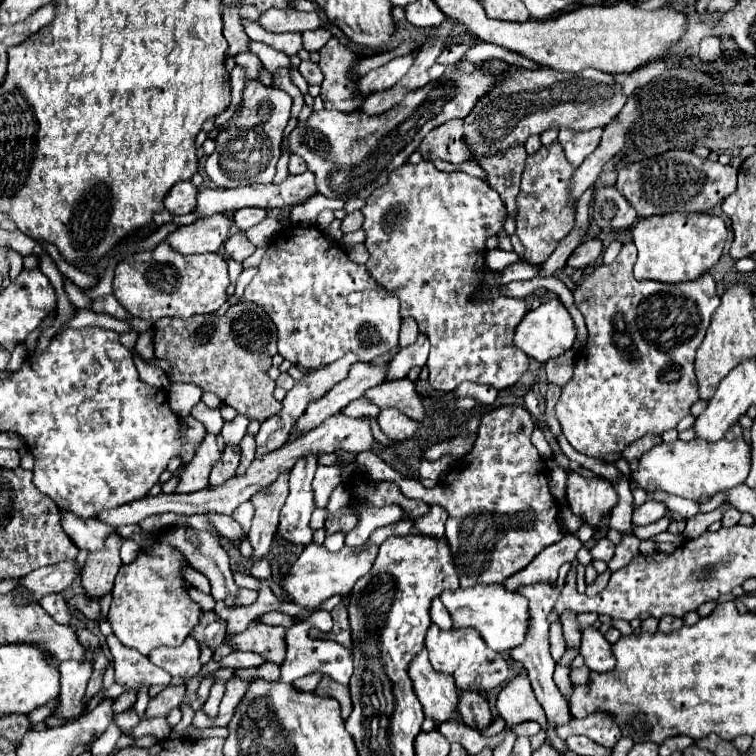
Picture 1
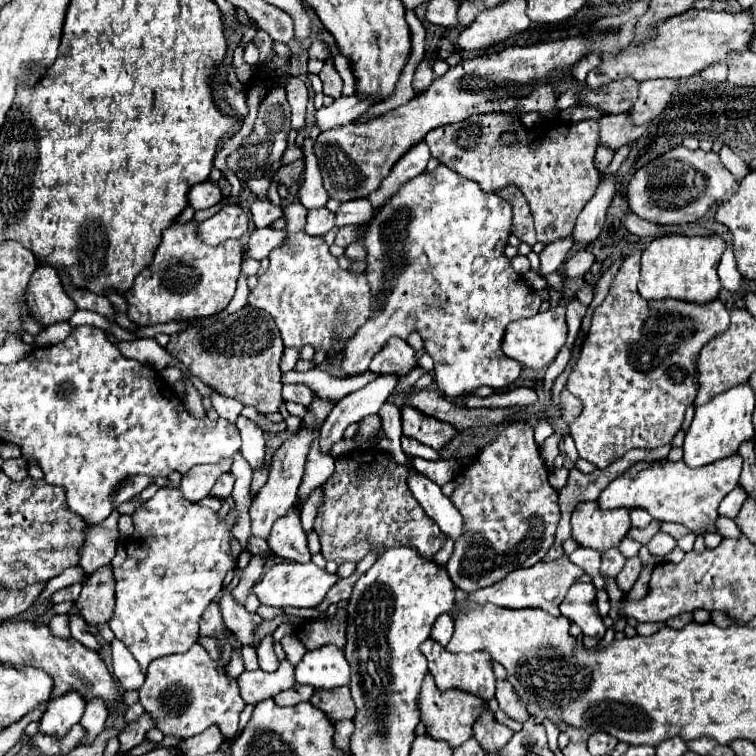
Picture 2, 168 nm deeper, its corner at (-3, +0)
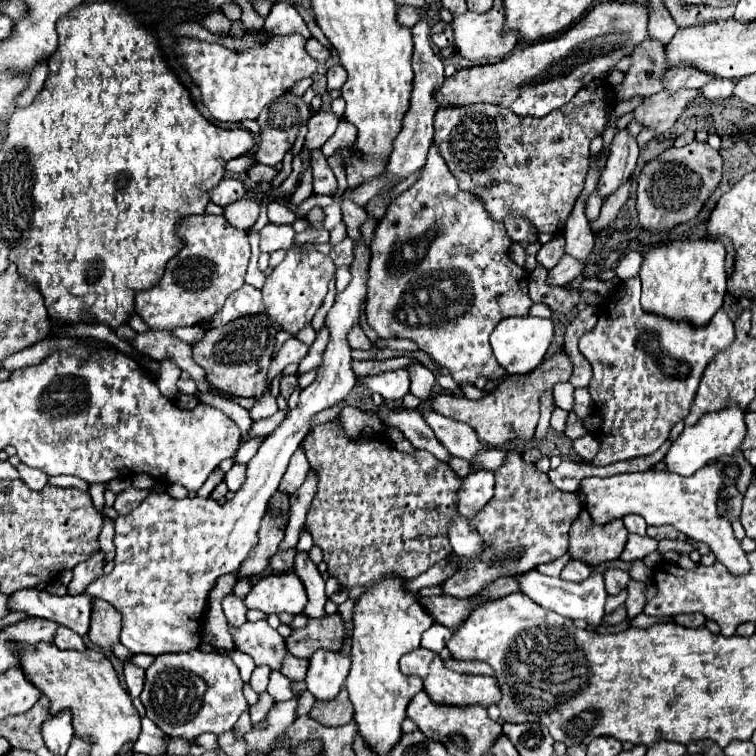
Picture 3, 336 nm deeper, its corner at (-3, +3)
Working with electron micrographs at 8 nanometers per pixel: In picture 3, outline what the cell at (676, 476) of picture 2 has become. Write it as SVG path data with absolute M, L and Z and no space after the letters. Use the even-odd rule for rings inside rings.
M707 464L697 470L693 476L681 476L673 472L635 472L635 474L617 474L609 478L583 478L579 482L579 490L585 494L585 510L591 520L599 526L623 518L627 514L639 514L647 522L647 526L663 526L671 524L679 532L687 534L697 542L705 542L717 560L725 564L725 568L743 576L749 572L747 552L741 548L739 540L733 536L731 524L717 516L717 498L723 482L723 464Z

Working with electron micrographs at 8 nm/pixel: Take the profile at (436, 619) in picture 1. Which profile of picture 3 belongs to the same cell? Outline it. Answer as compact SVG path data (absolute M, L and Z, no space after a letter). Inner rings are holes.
M433 624L433 628L429 628L429 630L423 632L421 646L439 654L445 648L445 644L447 644L449 638L451 638L451 630L449 628L445 628L441 624Z

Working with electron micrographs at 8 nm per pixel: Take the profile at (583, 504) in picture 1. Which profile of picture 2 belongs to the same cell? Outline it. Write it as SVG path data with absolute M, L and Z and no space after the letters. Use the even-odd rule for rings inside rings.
M583 501L571 515L571 527L573 539L577 539L579 545L601 553L619 545L631 527L631 519L625 507L619 507L617 511L601 511L597 501Z

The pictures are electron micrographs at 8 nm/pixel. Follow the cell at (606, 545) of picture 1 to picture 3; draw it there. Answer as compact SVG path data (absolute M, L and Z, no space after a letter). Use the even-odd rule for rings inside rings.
M607 570L605 572L605 588L607 588L607 594L609 596L615 596L619 594L629 582L629 572L623 572L623 570Z

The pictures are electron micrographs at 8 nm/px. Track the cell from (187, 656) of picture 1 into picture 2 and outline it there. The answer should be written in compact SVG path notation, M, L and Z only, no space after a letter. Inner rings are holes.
M199 643L187 653L167 655L149 665L149 675L139 689L139 703L153 715L157 729L165 735L187 739L205 731L209 725L219 725L221 733L233 739L245 703L239 697L237 681L229 681L223 671L217 671L217 665L219 661L213 661Z

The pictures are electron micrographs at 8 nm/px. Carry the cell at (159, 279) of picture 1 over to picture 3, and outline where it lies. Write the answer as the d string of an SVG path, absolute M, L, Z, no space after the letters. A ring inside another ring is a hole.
M203 214L185 218L183 224L179 226L179 234L183 240L183 250L169 260L161 282L147 292L137 292L135 296L135 312L151 330L173 330L179 326L205 324L213 318L213 314L217 314L223 308L225 298L245 284L245 270L251 254L245 230L233 228L223 216Z

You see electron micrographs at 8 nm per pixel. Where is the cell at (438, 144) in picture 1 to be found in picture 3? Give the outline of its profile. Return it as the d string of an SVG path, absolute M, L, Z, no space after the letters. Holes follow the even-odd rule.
M595 80L585 86L569 104L557 108L543 118L517 116L507 108L493 104L471 104L471 106L445 106L435 114L435 144L441 150L451 174L455 174L459 188L475 194L483 200L485 210L493 220L503 222L505 216L513 214L531 222L537 232L561 234L565 220L569 218L577 196L585 186L589 170L589 144L607 126L607 110L615 102L615 92L605 80Z

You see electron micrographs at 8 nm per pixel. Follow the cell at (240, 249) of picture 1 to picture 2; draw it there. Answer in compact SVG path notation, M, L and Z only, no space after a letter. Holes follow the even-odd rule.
M253 229L247 237L247 243L245 243L245 251L251 259L265 259L271 249L275 249L277 245L281 245L285 241L287 233L285 231L275 231L275 229Z

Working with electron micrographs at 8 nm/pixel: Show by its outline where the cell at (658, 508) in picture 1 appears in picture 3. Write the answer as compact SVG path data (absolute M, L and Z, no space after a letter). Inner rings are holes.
M629 514L623 518L623 524L625 528L631 532L631 534L639 534L639 536L645 536L645 530L647 530L647 524L641 516L635 516L635 514Z

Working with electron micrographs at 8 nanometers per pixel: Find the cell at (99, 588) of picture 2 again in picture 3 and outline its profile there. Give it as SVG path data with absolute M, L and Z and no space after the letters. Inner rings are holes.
M105 600L93 602L93 616L91 616L91 628L89 628L89 640L103 648L105 652L111 652L115 644L119 644L119 632L121 632L121 614L111 608Z

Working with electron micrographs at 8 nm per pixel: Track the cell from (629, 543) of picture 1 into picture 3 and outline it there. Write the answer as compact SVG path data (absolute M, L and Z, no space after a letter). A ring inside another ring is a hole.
M631 580L629 586L627 586L627 592L629 592L627 602L625 602L625 604L627 604L627 614L629 614L631 618L635 618L637 614L643 612L645 604L647 604L647 600L645 600L645 584Z

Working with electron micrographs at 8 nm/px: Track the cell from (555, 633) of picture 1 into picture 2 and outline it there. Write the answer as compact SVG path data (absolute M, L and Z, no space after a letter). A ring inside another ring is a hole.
M567 555L553 559L553 561L539 561L529 569L513 569L505 579L497 581L491 587L485 587L481 591L469 593L469 599L473 599L479 605L485 603L493 603L499 607L507 607L507 609L521 609L521 607L541 607L547 613L551 613L553 617L561 617L559 611L559 603L565 599L567 589L575 583L575 579L581 575L583 571L569 561Z

